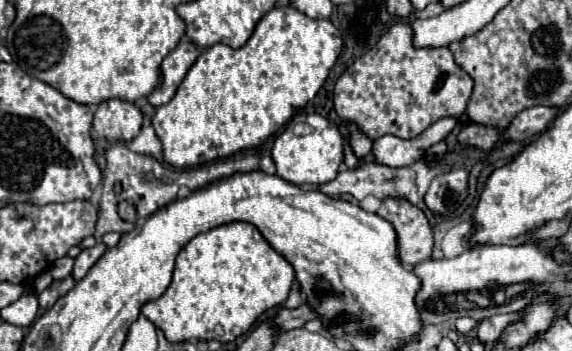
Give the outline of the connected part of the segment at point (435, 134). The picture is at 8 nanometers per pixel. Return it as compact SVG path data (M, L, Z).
M443 117L415 139L399 139L395 135L383 135L373 143L371 153L375 155L375 163L387 167L407 167L423 159L423 151L443 141L457 123L459 119L455 117Z

